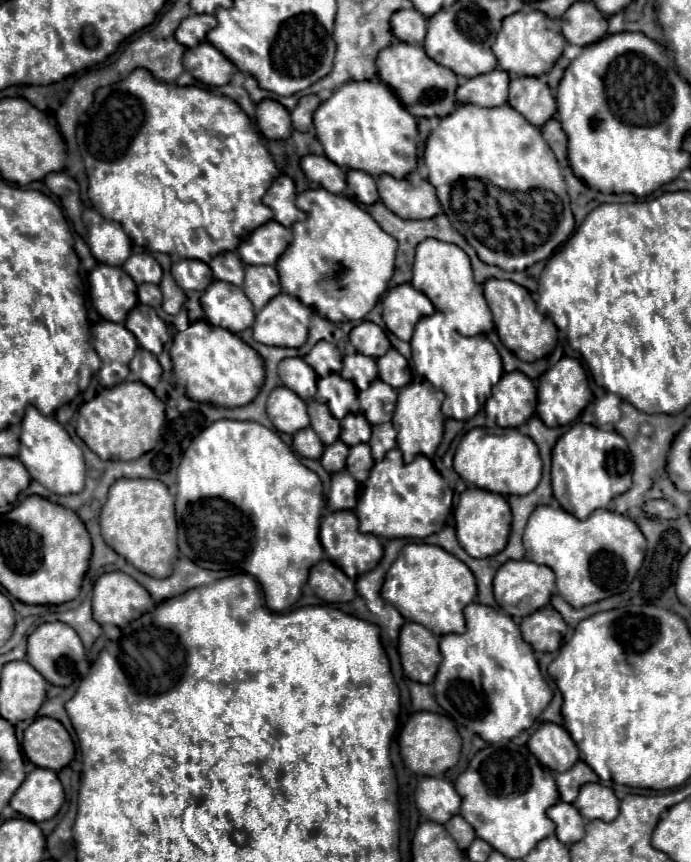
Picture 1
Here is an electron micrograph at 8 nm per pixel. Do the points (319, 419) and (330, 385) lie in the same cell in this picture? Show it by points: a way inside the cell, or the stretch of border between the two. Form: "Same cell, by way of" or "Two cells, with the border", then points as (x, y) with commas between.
Two cells, with the border (313, 400), (318, 401), (319, 403), (323, 403), (324, 405), (327, 405), (327, 407), (330, 408), (332, 415), (336, 417), (336, 419), (341, 420)

